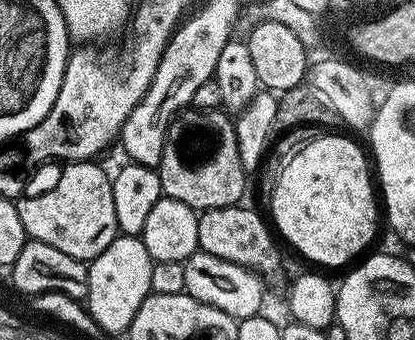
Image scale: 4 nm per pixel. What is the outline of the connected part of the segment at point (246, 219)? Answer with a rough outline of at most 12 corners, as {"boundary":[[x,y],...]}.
{"boundary":[[254,208],[199,212],[199,250],[269,277],[280,251]]}

